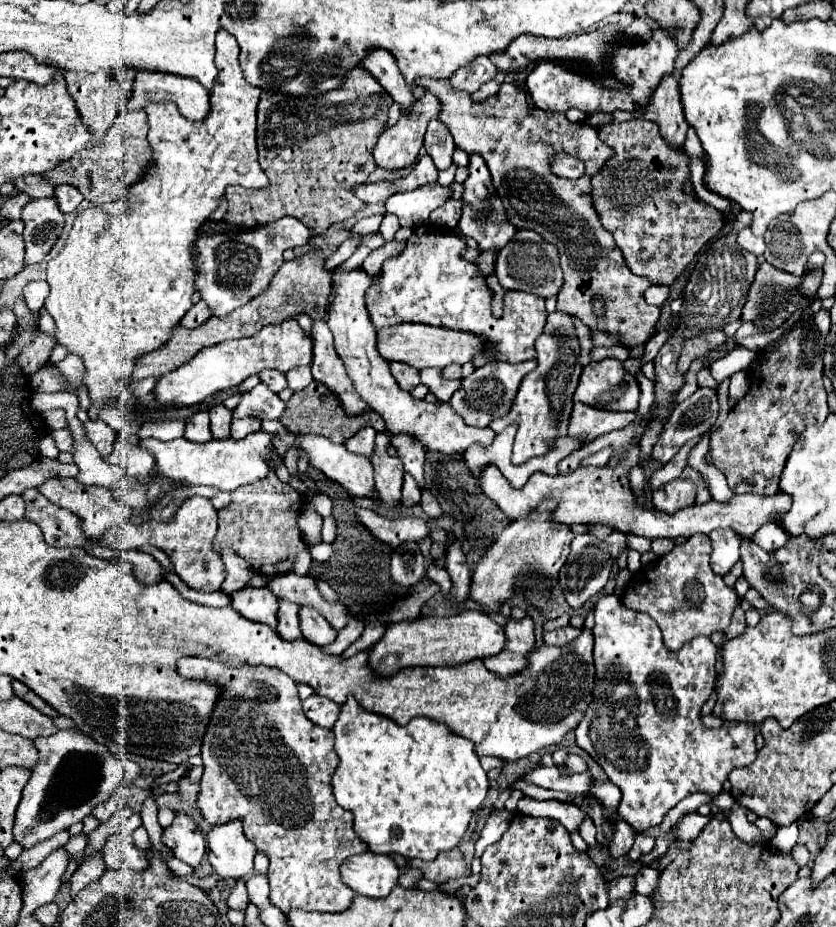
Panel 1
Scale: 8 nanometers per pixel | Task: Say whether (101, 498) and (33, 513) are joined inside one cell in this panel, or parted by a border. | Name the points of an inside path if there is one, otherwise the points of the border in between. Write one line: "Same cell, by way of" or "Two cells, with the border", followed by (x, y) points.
Two cells, with the border (45, 500), (59, 507), (67, 508), (71, 513), (79, 516), (83, 531), (89, 537), (92, 537), (93, 541)

